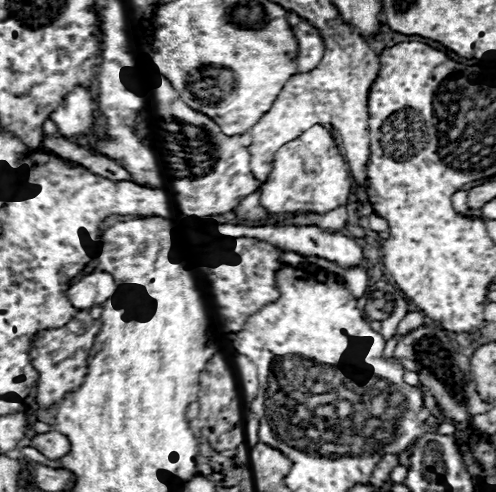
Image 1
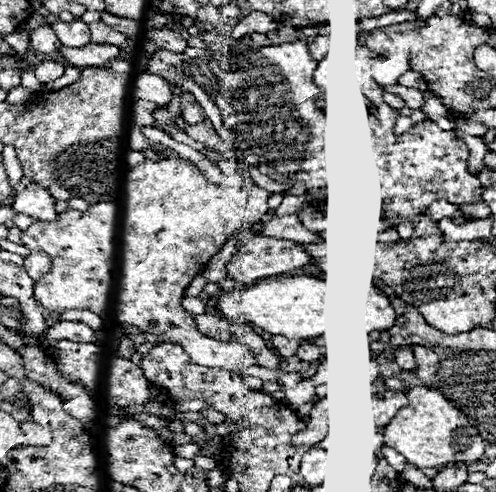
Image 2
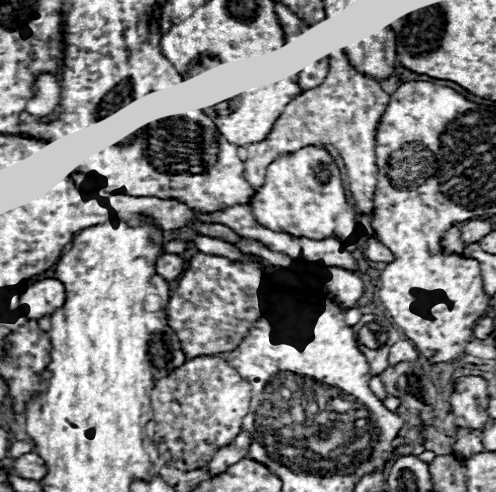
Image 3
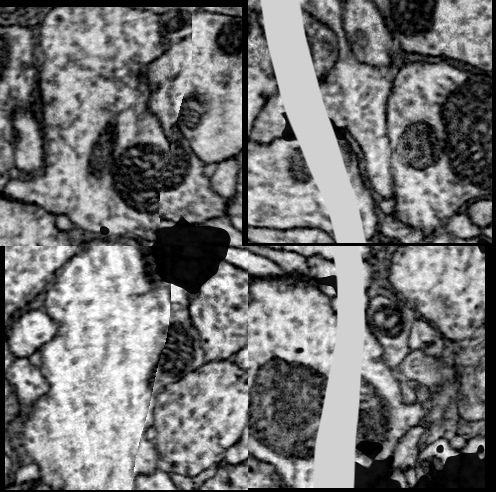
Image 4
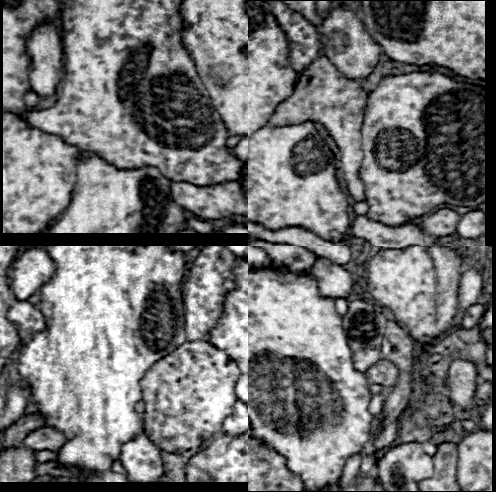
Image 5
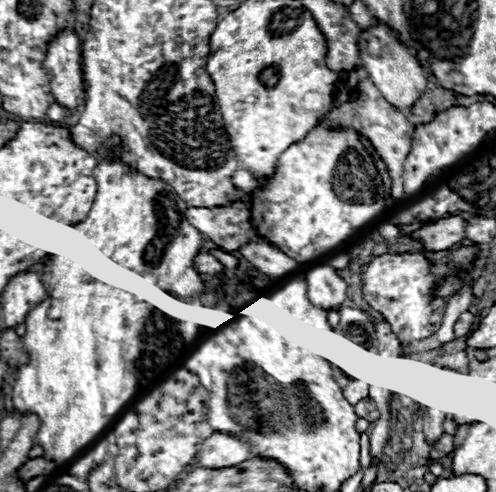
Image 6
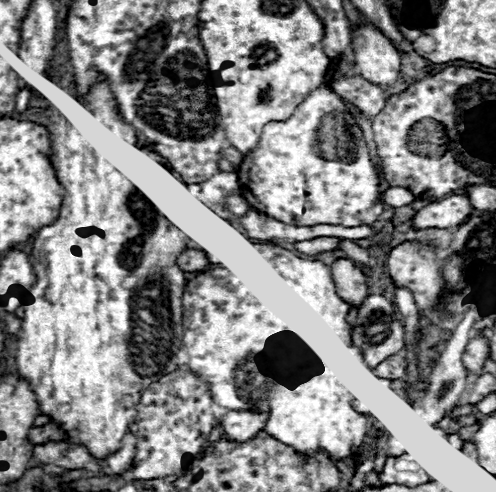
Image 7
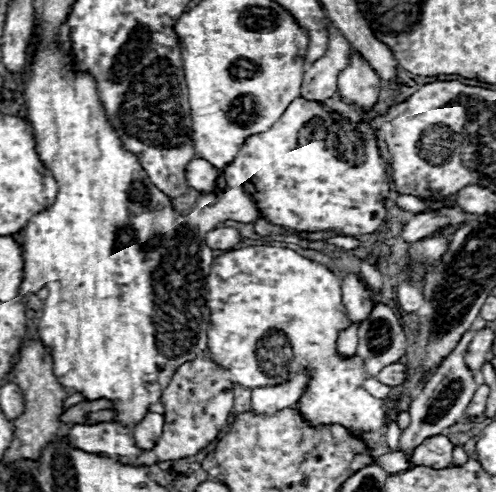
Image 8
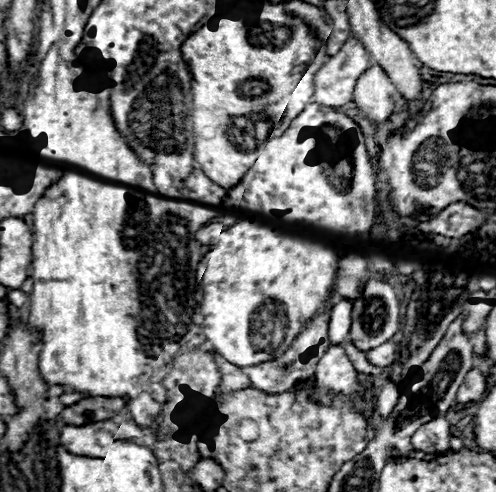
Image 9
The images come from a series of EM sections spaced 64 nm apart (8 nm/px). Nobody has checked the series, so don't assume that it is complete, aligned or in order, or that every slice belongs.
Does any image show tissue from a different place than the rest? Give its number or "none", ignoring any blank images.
2

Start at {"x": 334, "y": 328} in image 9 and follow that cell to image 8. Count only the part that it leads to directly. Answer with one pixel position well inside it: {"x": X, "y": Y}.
{"x": 348, "y": 343}

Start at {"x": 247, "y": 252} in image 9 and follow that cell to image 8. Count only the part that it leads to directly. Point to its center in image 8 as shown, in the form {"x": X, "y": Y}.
{"x": 273, "y": 313}

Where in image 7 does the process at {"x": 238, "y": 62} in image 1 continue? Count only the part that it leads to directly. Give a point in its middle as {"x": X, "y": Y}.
{"x": 264, "y": 42}

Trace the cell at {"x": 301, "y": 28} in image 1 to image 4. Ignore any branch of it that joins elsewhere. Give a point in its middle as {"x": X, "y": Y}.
{"x": 325, "y": 47}

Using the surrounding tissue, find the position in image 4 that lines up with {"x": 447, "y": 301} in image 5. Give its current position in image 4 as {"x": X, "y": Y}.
{"x": 476, "y": 292}

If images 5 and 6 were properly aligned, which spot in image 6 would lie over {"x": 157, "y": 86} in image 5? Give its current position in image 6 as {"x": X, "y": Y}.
{"x": 175, "y": 115}

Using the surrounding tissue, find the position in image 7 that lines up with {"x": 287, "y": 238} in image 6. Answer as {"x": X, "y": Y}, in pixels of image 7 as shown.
{"x": 276, "y": 205}

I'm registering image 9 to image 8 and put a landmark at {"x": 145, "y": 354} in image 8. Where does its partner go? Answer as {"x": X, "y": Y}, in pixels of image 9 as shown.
{"x": 130, "y": 354}

